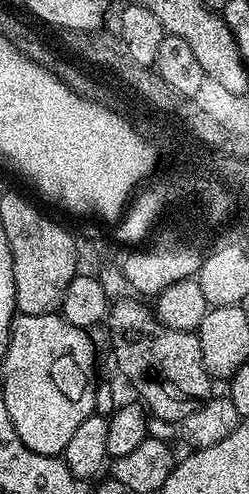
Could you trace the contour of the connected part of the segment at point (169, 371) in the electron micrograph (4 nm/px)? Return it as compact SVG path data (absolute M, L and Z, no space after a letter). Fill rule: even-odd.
M137 298L129 299L114 299L109 306L107 329L113 360L141 395L140 403L153 416L174 422L185 420L187 414L199 410L214 391L214 381L203 366L203 350L199 350L196 331L175 330L157 319L154 309L145 305L148 303Z

